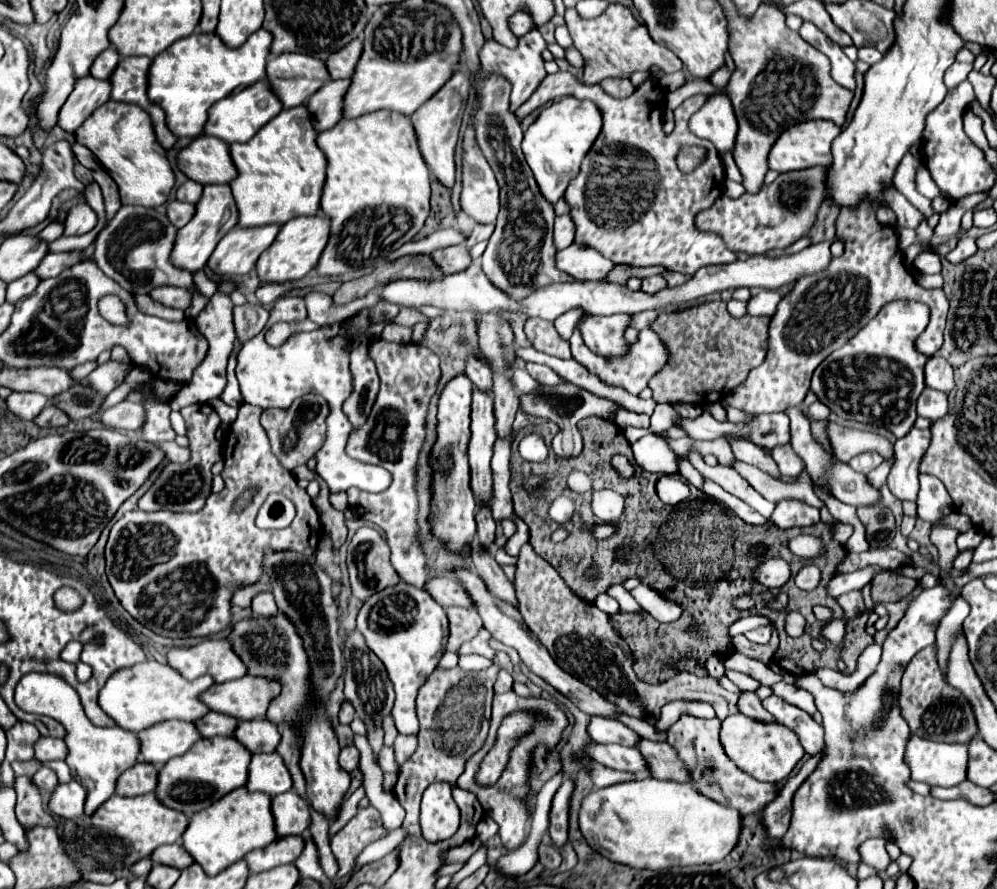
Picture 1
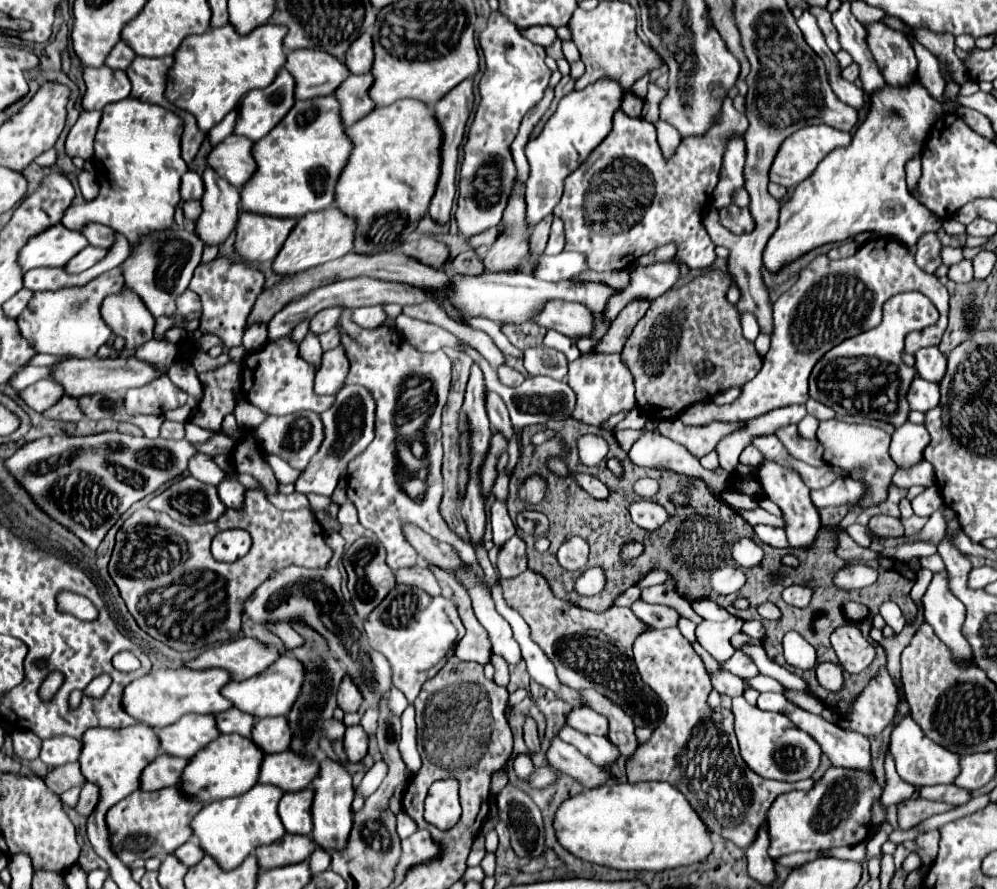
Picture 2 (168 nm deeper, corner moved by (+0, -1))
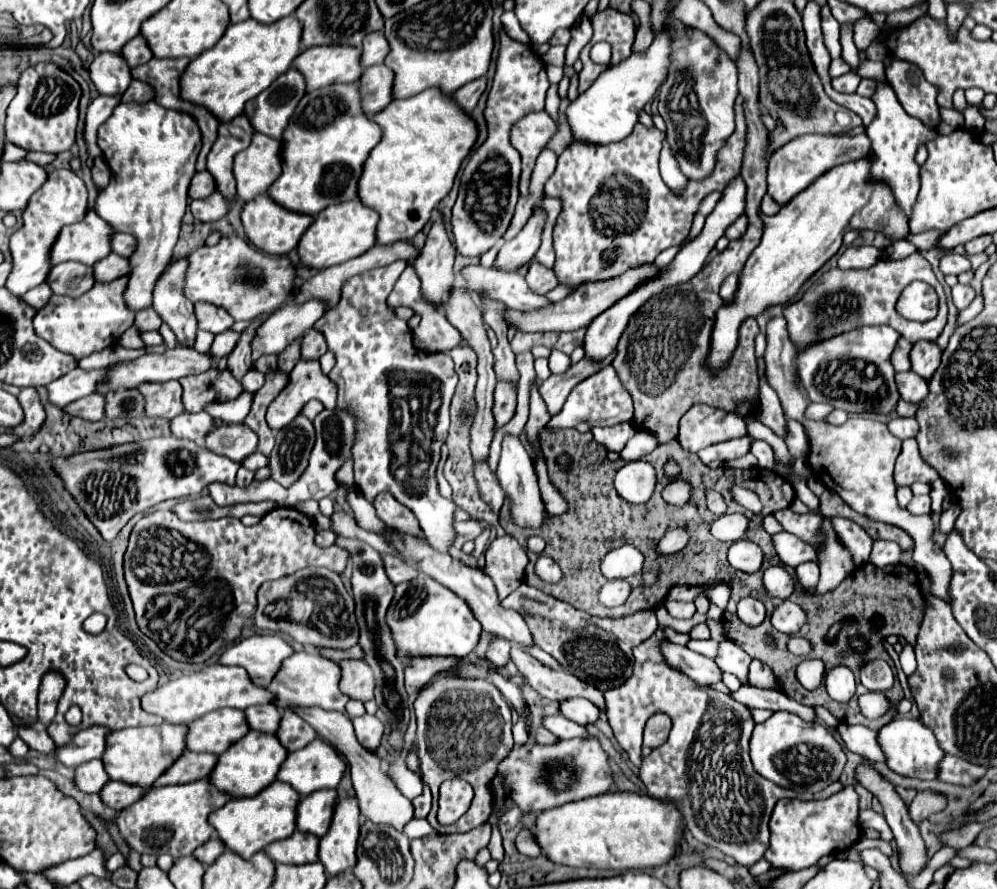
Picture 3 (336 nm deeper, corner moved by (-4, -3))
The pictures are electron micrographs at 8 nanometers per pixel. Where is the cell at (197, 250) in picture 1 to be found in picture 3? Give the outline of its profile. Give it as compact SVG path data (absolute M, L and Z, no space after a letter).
M238 115L228 123L220 123L218 139L208 155L208 171L216 179L216 187L222 195L236 195L236 179L232 175L232 163L238 151L252 143L254 127L246 115Z

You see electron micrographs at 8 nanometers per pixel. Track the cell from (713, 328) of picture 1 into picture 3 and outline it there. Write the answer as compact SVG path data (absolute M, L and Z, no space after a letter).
M740 49L738 59L738 87L744 97L744 113L748 123L748 145L744 151L742 179L746 183L746 209L748 217L746 233L730 241L730 245L710 259L688 283L672 285L650 297L628 321L618 347L612 367L616 369L622 385L628 389L634 401L634 419L632 423L638 431L650 431L658 443L668 443L678 437L678 421L694 405L704 403L728 413L736 413L740 403L752 403L758 395L758 373L754 357L754 339L760 333L756 319L748 319L740 329L740 347L732 357L730 367L716 375L702 371L704 355L708 353L708 335L712 333L712 319L716 319L716 307L724 303L718 289L720 283L730 273L740 273L748 255L758 247L762 237L762 219L760 219L760 201L766 195L766 165L768 165L768 143L770 131L762 123L762 113L758 105L758 65L750 51Z

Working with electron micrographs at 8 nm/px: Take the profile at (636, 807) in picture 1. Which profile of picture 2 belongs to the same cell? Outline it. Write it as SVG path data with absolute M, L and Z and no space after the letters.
M608 783L566 799L554 819L562 847L580 859L630 871L666 871L704 861L714 841L686 797L668 783Z

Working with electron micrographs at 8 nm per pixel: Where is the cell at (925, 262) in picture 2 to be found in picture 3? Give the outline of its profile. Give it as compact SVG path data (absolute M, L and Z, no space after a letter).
M946 253L940 261L940 271L944 275L960 275L962 271L970 271L970 261L964 255L956 255L956 253Z

